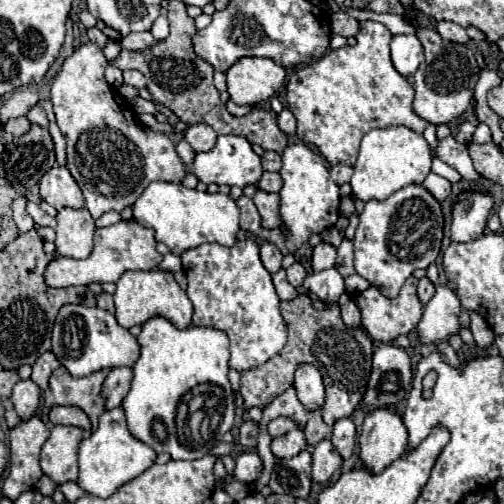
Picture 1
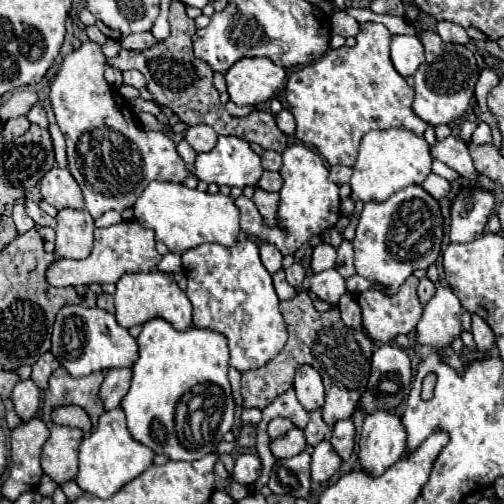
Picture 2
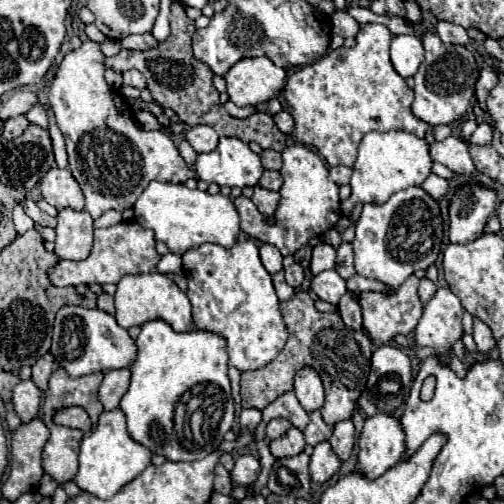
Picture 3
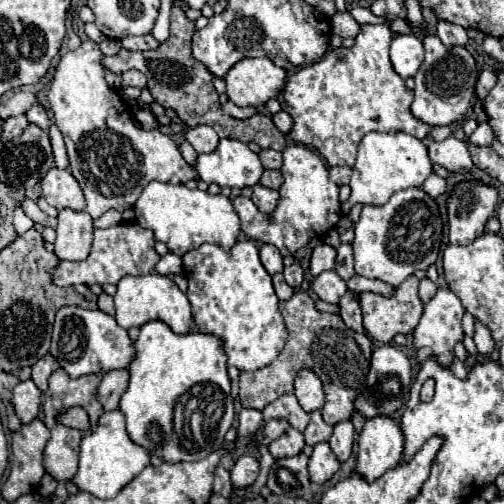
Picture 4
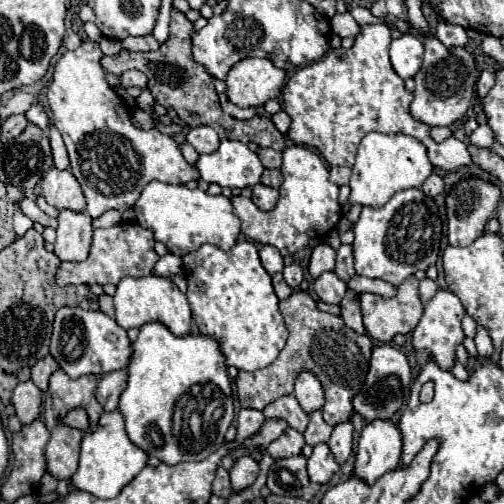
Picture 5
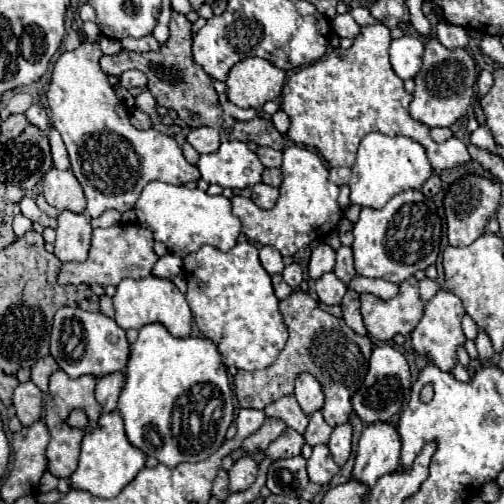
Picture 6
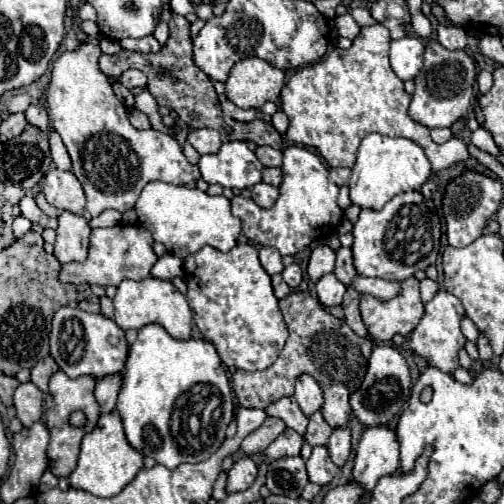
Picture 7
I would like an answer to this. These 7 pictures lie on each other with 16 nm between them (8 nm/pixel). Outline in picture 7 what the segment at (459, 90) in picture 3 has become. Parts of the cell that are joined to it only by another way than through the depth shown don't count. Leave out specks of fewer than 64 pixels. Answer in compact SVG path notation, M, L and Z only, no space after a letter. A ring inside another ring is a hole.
M430 40L424 52L424 68L414 78L416 90L408 108L410 118L426 128L450 128L468 112L474 80L474 60L464 50L446 50L436 40Z

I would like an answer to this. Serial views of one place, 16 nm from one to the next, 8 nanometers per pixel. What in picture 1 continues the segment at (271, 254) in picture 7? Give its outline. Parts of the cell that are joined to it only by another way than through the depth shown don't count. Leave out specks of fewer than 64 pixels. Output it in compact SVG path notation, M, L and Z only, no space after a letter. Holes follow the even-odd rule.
M262 242L260 244L260 258L262 258L262 264L264 268L274 274L282 268L282 254L280 250L274 246L274 244L268 244L268 242Z

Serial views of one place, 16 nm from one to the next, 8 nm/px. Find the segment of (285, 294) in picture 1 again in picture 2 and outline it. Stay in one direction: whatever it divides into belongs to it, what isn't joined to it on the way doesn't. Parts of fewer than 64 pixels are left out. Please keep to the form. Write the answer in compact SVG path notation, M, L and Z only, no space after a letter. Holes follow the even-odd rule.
M276 272L272 274L272 280L274 280L274 288L276 288L276 294L280 300L292 300L292 296L296 296L296 290L284 280L284 272Z

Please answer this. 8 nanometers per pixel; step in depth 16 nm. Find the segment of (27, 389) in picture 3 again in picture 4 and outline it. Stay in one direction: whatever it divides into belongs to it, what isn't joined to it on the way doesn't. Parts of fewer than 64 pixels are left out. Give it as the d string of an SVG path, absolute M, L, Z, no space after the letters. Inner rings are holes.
M32 380L20 382L14 388L12 404L14 404L16 416L22 420L22 424L30 424L34 418L38 418L40 402L42 402L42 392L36 388L36 384Z

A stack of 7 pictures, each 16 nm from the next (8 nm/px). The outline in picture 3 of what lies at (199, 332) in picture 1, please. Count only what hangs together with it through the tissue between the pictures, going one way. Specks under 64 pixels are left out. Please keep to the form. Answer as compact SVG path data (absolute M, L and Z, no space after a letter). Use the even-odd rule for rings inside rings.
M164 320L146 322L136 338L136 360L130 366L130 386L120 400L120 410L126 414L126 426L132 440L146 446L152 454L164 456L168 462L202 460L210 452L218 450L224 434L234 422L234 400L230 396L228 380L228 354L222 336L202 330L190 330L184 334L174 332Z

